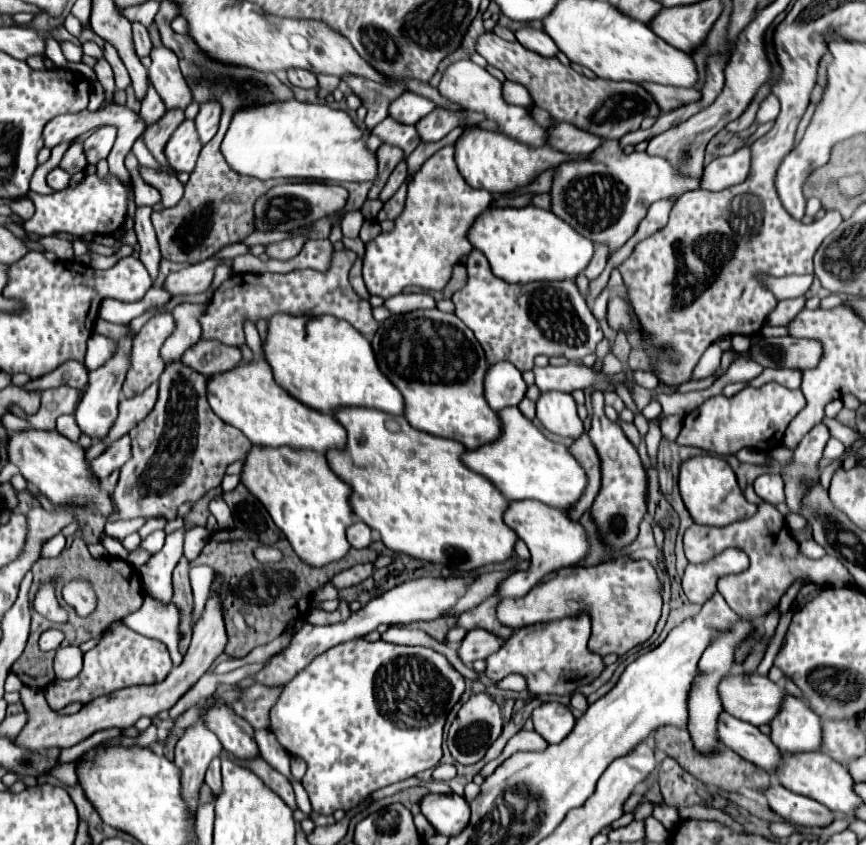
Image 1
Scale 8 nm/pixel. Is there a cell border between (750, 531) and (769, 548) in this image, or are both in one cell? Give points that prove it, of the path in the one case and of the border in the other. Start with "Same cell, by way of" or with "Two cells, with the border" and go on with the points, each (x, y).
Same cell, by way of (762, 539)

